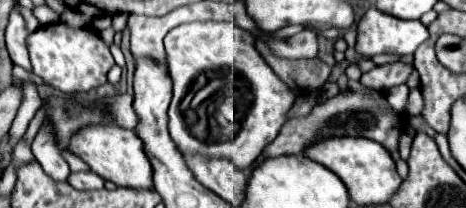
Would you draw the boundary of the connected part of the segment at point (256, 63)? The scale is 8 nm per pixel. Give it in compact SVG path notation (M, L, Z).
M194 21L174 27L164 37L168 71L174 81L174 97L168 109L168 131L182 153L200 153L206 157L226 157L238 169L248 169L278 135L286 115L294 105L288 85L270 69L254 47L254 35L240 29L234 21Z

